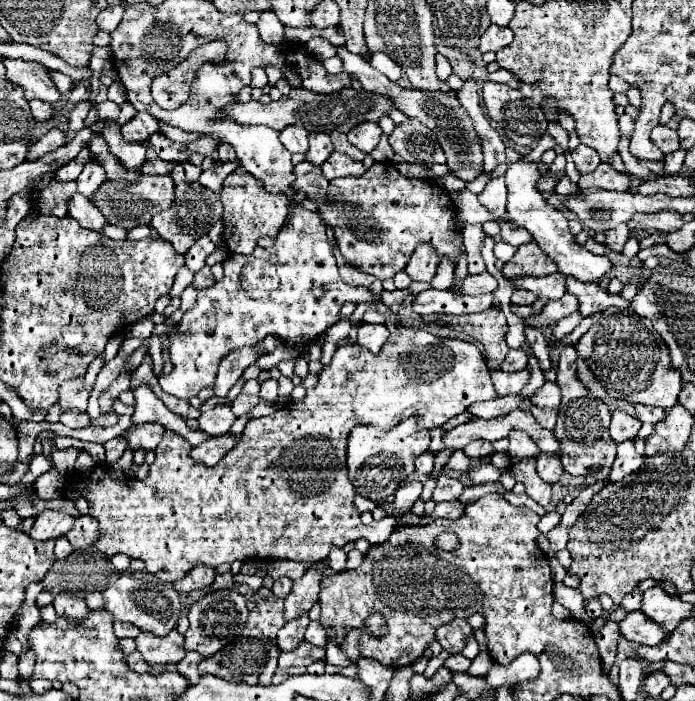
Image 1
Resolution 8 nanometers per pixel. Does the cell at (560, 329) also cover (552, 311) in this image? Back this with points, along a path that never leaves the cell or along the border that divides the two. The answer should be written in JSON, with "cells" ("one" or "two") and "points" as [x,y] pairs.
{"cells":"two","points":[[549,329],[550,327],[553,327],[557,322],[559,322],[559,320],[565,319],[567,316],[573,314],[573,312],[578,311]]}

